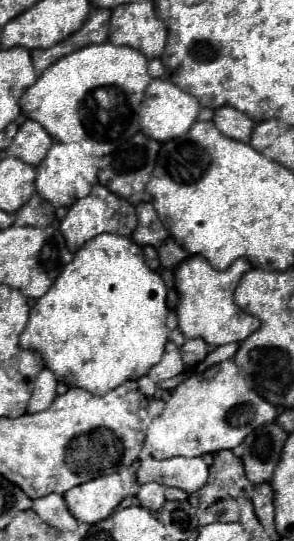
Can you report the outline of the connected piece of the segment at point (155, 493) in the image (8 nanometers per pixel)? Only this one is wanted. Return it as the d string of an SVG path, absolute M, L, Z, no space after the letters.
M143 484L137 494L141 506L151 512L157 512L165 504L165 488L161 484Z

